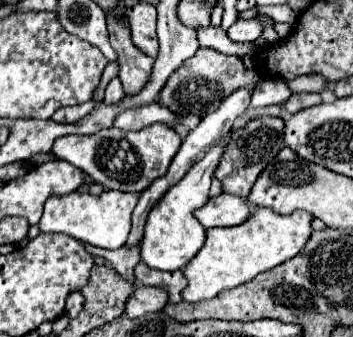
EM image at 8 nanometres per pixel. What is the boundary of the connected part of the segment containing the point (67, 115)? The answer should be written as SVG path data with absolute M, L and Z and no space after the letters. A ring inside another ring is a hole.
M88 101L88 103L82 103L82 105L76 105L76 107L60 107L60 111L56 111L56 115L52 115L52 119L56 123L74 123L78 119L82 119L84 115L88 115L88 111L94 109L94 101Z

